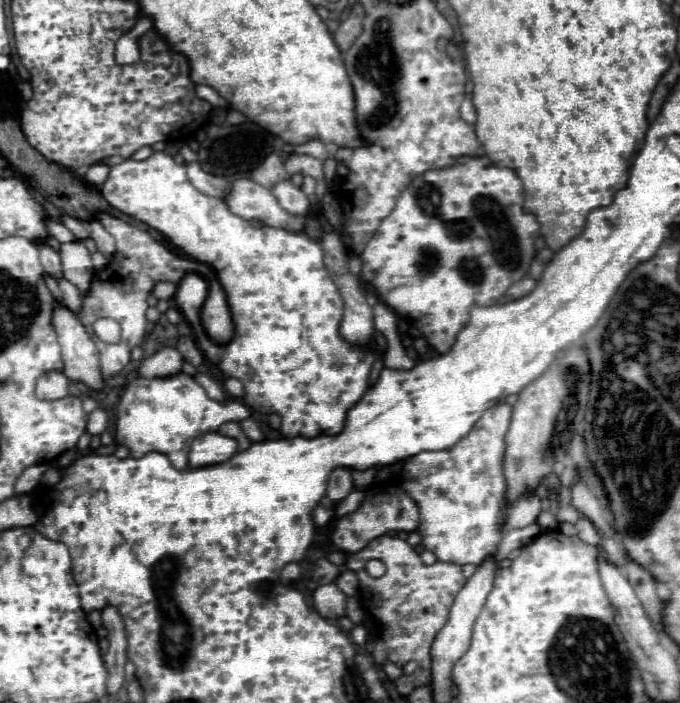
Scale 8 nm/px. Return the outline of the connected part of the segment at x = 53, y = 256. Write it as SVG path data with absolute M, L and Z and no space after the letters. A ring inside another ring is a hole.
M36 242L38 244L38 250L40 250L40 256L42 256L42 266L48 274L52 274L54 278L60 278L62 276L62 268L60 268L60 256L54 248L50 248L48 244L44 242Z

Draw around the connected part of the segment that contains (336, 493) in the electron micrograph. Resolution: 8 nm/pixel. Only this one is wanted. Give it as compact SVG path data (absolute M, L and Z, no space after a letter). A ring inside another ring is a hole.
M336 468L328 480L328 490L326 490L326 496L332 500L332 502L340 502L344 500L350 492L354 490L354 480L352 480L352 474L348 468Z

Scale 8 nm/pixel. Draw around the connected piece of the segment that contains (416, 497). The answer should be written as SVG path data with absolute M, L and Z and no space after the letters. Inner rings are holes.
M506 402L496 404L496 408L490 408L488 412L484 412L484 416L474 424L476 428L472 428L472 432L464 436L460 442L456 442L452 448L438 450L438 452L420 452L404 460L402 490L418 504L418 510L420 510L420 526L416 530L422 536L420 546L436 554L440 562L452 562L458 566L464 566L464 564L480 566L486 558L496 554L498 544L504 538L506 520L508 520L508 514L506 514L508 484L502 472L502 464L504 464L504 452L506 452L504 438L508 432L510 416L512 416L510 404Z

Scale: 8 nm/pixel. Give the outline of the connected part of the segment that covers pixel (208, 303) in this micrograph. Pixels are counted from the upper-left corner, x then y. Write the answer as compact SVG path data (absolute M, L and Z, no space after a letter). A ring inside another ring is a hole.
M210 279L209 285L208 296L201 309L202 324L216 344L226 344L234 334L229 306L225 305L226 295L217 279Z

